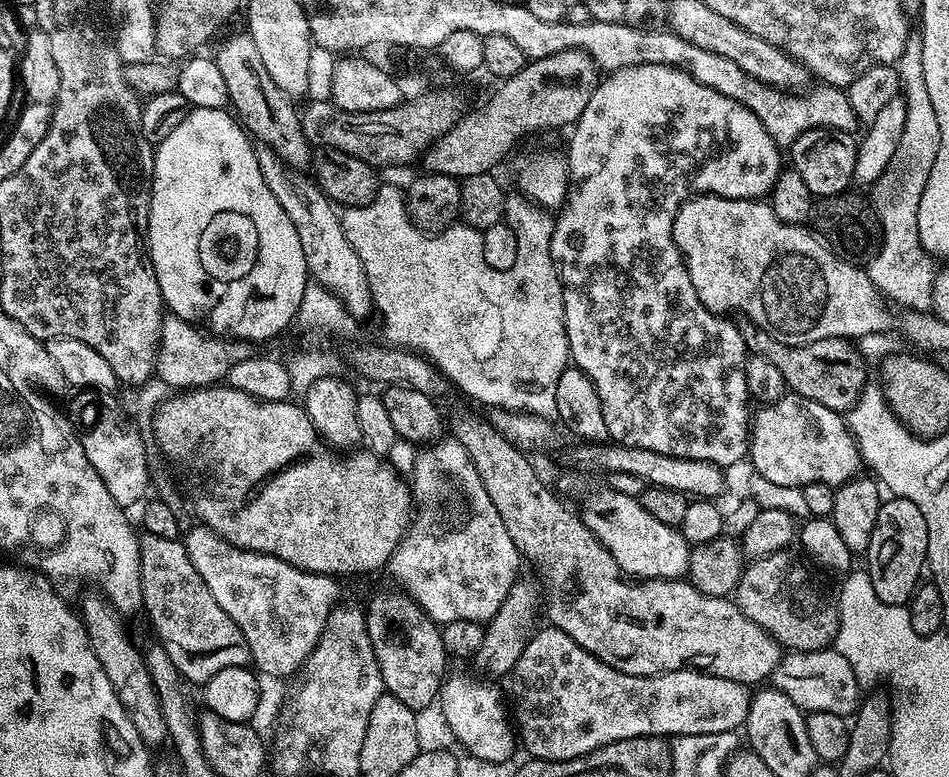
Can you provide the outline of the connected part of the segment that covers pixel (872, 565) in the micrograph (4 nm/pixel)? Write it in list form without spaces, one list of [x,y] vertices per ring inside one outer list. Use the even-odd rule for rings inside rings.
[[[892,496],[881,503],[878,522],[874,522],[874,534],[870,534],[870,546],[866,553],[866,570],[878,598],[887,604],[907,605],[912,593],[920,587],[928,563],[928,531],[922,510],[901,496]]]

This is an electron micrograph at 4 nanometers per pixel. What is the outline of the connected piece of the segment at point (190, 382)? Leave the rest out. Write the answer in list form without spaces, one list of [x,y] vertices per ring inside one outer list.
[[[174,315],[164,321],[164,330],[160,338],[160,351],[156,353],[157,377],[181,390],[195,390],[216,386],[227,377],[230,366],[241,359],[241,345],[224,338],[215,338],[210,334],[199,332],[199,327],[187,324]]]

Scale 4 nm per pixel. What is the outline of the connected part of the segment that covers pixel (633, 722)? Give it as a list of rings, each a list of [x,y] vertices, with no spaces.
[[[551,626],[541,627],[532,635],[530,642],[526,646],[526,650],[522,650],[522,658],[518,658],[518,662],[512,667],[510,673],[510,681],[511,680],[512,696],[516,699],[516,720],[514,716],[514,724],[516,728],[517,726],[520,727],[520,730],[518,729],[518,740],[524,752],[526,752],[529,757],[537,760],[569,760],[570,758],[578,758],[579,756],[590,754],[610,742],[618,742],[626,738],[638,738],[639,736],[675,738],[677,736],[689,736],[690,734],[736,732],[737,729],[743,725],[746,714],[750,708],[750,702],[752,701],[749,685],[739,684],[730,678],[711,676],[709,672],[702,672],[695,668],[683,668],[677,672],[667,672],[661,676],[622,674],[622,670],[614,670],[614,666],[610,666],[606,662],[594,658],[594,654],[582,650],[582,646],[578,646],[578,642],[574,642],[574,638],[570,638],[570,634],[566,634],[562,630]]]

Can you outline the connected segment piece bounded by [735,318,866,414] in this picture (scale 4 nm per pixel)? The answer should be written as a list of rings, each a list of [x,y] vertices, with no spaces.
[[[740,318],[735,321],[737,330],[742,334],[742,342],[745,349],[753,356],[761,356],[769,359],[778,366],[779,373],[785,379],[787,387],[793,393],[802,398],[810,398],[830,410],[844,414],[854,407],[860,399],[860,392],[864,389],[866,377],[864,377],[865,357],[858,351],[851,339],[826,338],[822,342],[810,342],[800,348],[792,348],[788,344],[778,342],[762,326],[758,326],[752,320]]]

